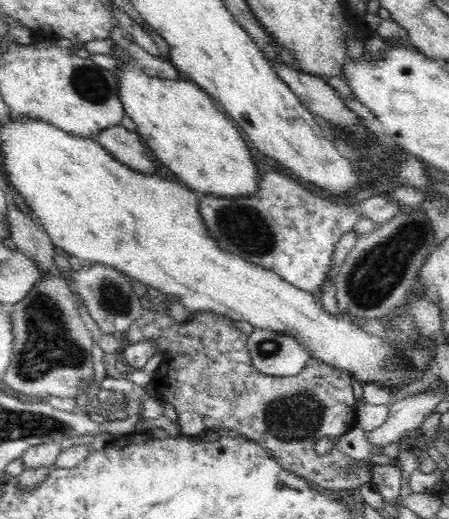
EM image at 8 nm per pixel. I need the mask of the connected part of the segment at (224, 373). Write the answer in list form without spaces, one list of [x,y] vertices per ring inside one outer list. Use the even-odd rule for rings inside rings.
[[[148,303],[140,319],[128,327],[128,343],[152,340],[162,360],[157,368],[152,383],[156,398],[163,404],[170,403],[178,414],[178,426],[186,436],[199,436],[202,430],[218,431],[228,429],[238,435],[250,438],[272,452],[276,464],[305,477],[320,487],[333,491],[362,487],[372,481],[372,470],[362,466],[357,459],[348,457],[337,447],[326,455],[318,455],[316,441],[321,437],[340,437],[356,425],[356,397],[352,391],[350,376],[344,370],[332,366],[320,358],[311,357],[304,369],[293,376],[276,377],[262,374],[248,351],[248,335],[231,323],[234,320],[213,312],[194,312],[185,322],[177,322],[164,310],[153,310]]]

